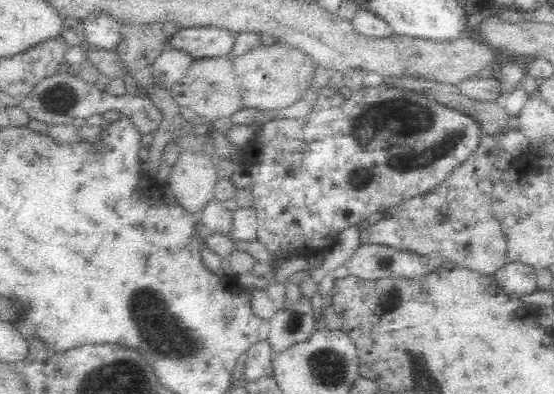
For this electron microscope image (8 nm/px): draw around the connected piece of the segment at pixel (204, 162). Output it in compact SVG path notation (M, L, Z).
M181 154L173 164L173 170L169 182L175 204L189 212L192 216L198 217L212 204L217 202L215 184L217 184L216 161L207 154Z

